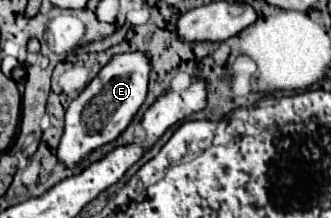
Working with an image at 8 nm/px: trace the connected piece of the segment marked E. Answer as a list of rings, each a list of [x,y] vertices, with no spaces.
[[[141,52],[117,54],[107,66],[89,82],[89,86],[69,104],[65,114],[65,130],[59,142],[57,160],[65,168],[75,168],[93,150],[117,140],[131,124],[133,116],[141,108],[147,96],[149,60]]]

